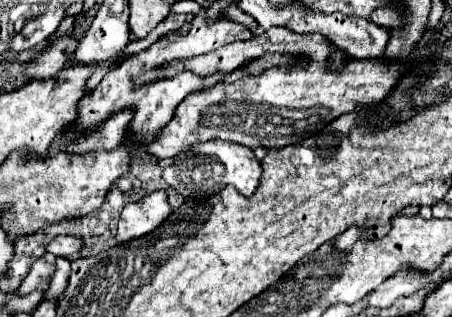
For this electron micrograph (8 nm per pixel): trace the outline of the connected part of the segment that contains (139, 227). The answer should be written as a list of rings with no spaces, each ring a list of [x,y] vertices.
[[[164,190],[152,192],[144,196],[142,200],[128,204],[122,210],[116,242],[124,244],[124,242],[146,236],[154,228],[158,228],[168,216],[170,216],[170,204],[168,204],[166,192]]]

